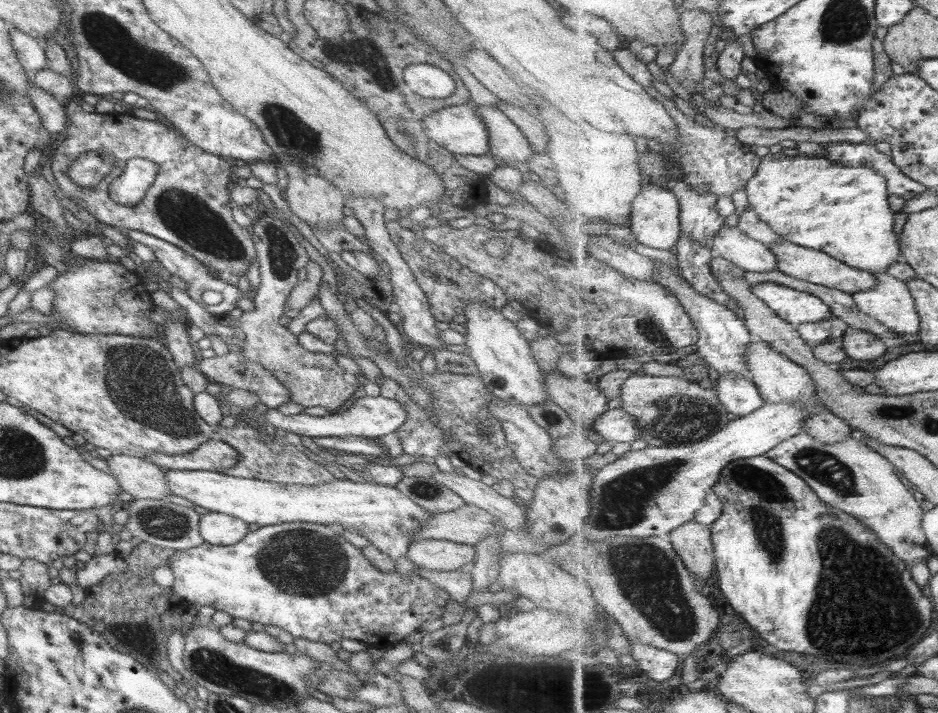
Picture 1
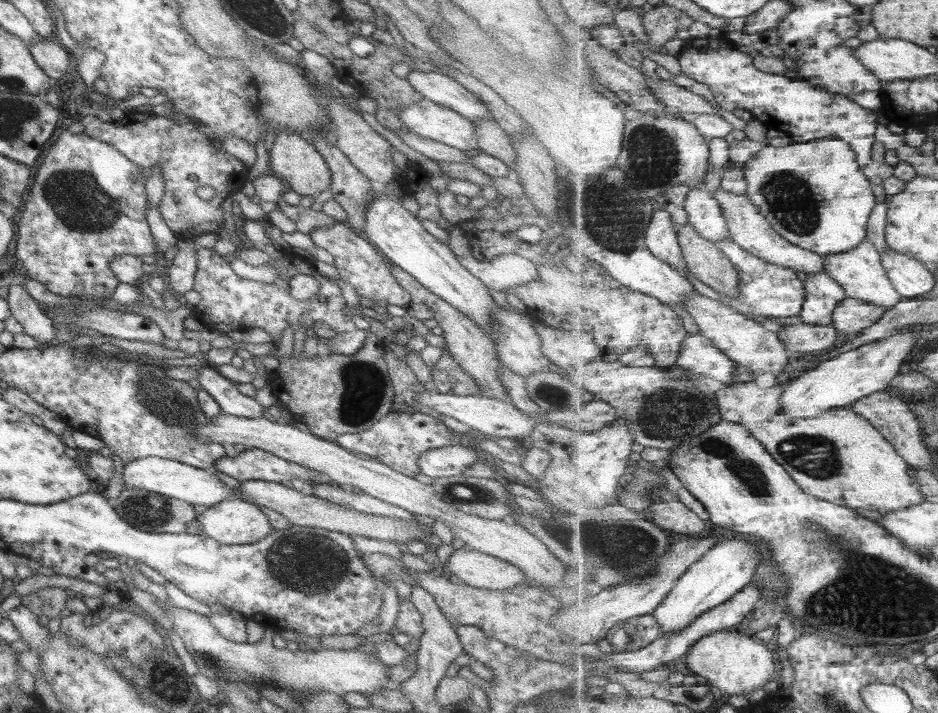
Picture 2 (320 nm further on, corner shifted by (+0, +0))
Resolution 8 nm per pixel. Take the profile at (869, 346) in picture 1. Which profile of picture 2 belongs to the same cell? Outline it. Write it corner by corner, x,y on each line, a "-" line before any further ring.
847,297
834,312
833,326
850,340
861,336
865,329
875,326
885,313
883,306
873,306
869,302

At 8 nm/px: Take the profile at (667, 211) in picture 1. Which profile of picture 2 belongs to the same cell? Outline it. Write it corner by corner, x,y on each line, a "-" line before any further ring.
657,208
653,213
646,230
646,245
657,258
669,262
681,274
690,272
678,241
678,227
670,212

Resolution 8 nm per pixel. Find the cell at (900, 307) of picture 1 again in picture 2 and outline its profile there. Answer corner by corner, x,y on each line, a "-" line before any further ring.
865,240
857,249
836,255
827,255
826,271
846,291
847,297
857,298
861,302
869,302
873,306
883,306
891,310
897,306
904,297
895,289
894,283
888,277
886,267
882,263
882,251
870,240

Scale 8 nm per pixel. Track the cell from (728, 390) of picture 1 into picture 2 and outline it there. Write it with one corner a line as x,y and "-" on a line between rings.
702,333
687,336
677,366
694,376
718,380
723,386
732,381
737,368
737,364

